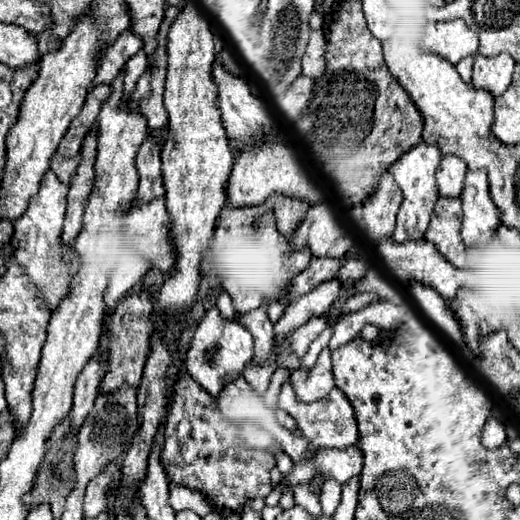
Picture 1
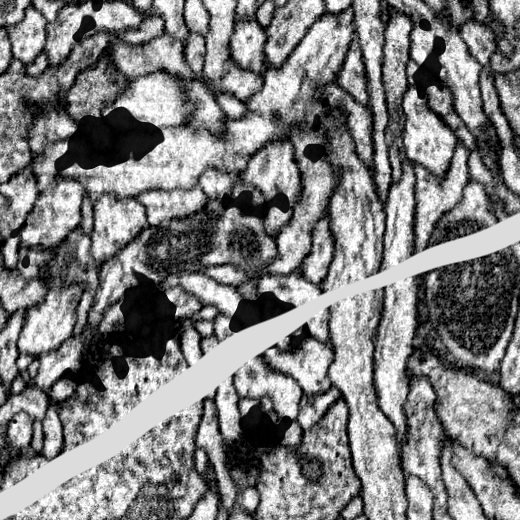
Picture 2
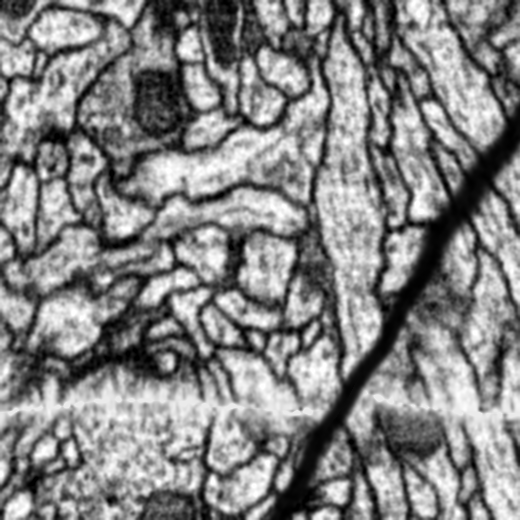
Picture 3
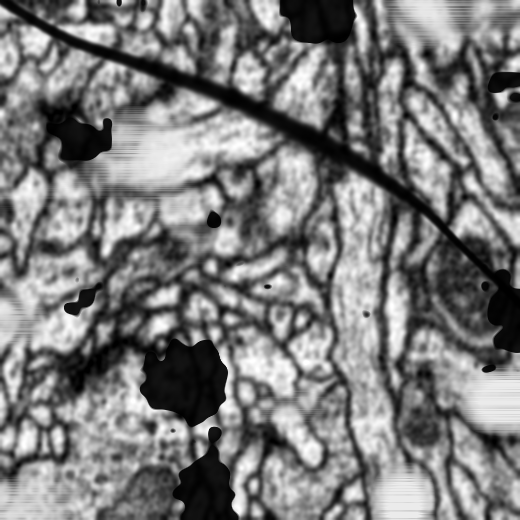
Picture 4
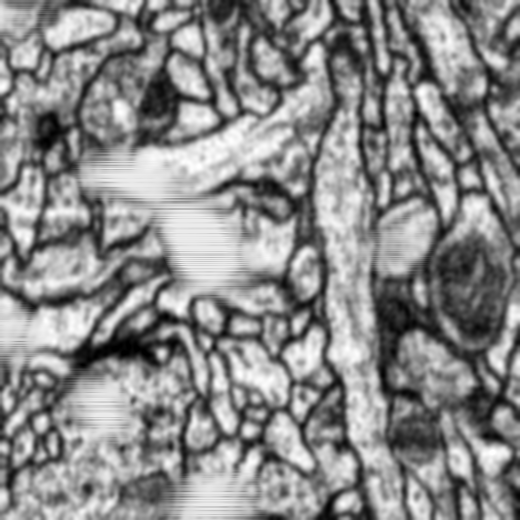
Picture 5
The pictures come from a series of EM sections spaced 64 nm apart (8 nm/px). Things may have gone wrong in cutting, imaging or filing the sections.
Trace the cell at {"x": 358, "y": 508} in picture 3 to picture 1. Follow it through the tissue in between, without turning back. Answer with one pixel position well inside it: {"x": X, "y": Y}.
{"x": 153, "y": 491}

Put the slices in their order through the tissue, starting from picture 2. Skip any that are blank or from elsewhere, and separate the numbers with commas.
2, 4, 5, 3, 1

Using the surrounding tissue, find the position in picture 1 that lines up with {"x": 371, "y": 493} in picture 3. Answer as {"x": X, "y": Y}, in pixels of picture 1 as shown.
{"x": 146, "y": 493}

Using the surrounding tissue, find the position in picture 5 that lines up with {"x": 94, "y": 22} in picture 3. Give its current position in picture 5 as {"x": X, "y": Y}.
{"x": 97, "y": 18}

